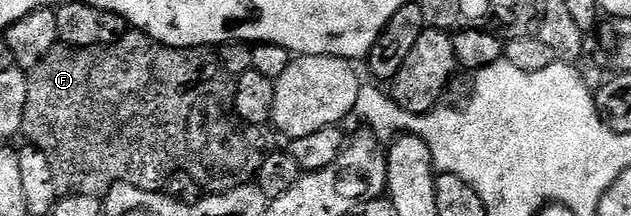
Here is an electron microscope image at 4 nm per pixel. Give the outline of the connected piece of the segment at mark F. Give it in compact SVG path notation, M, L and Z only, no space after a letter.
M129 31L122 39L118 39L118 43L110 43L109 45L99 45L98 47L90 47L89 49L75 49L63 43L57 43L47 55L42 59L42 63L38 63L35 69L28 73L28 94L26 95L26 115L24 116L24 127L22 130L23 136L28 136L27 140L36 148L41 149L46 155L46 159L50 159L50 167L54 171L54 183L56 184L57 194L71 195L73 197L100 197L108 192L109 187L116 185L119 181L130 183L139 189L145 189L151 193L157 192L161 188L162 179L169 175L178 172L188 172L194 180L200 182L203 188L208 191L223 191L226 189L236 189L240 185L247 185L259 174L262 163L267 159L270 152L268 146L268 129L258 125L245 125L244 120L236 114L234 107L234 95L236 94L236 87L234 79L222 67L219 56L215 52L209 51L207 48L201 47L198 49L175 49L169 45L163 45L154 40L150 35L139 31Z

